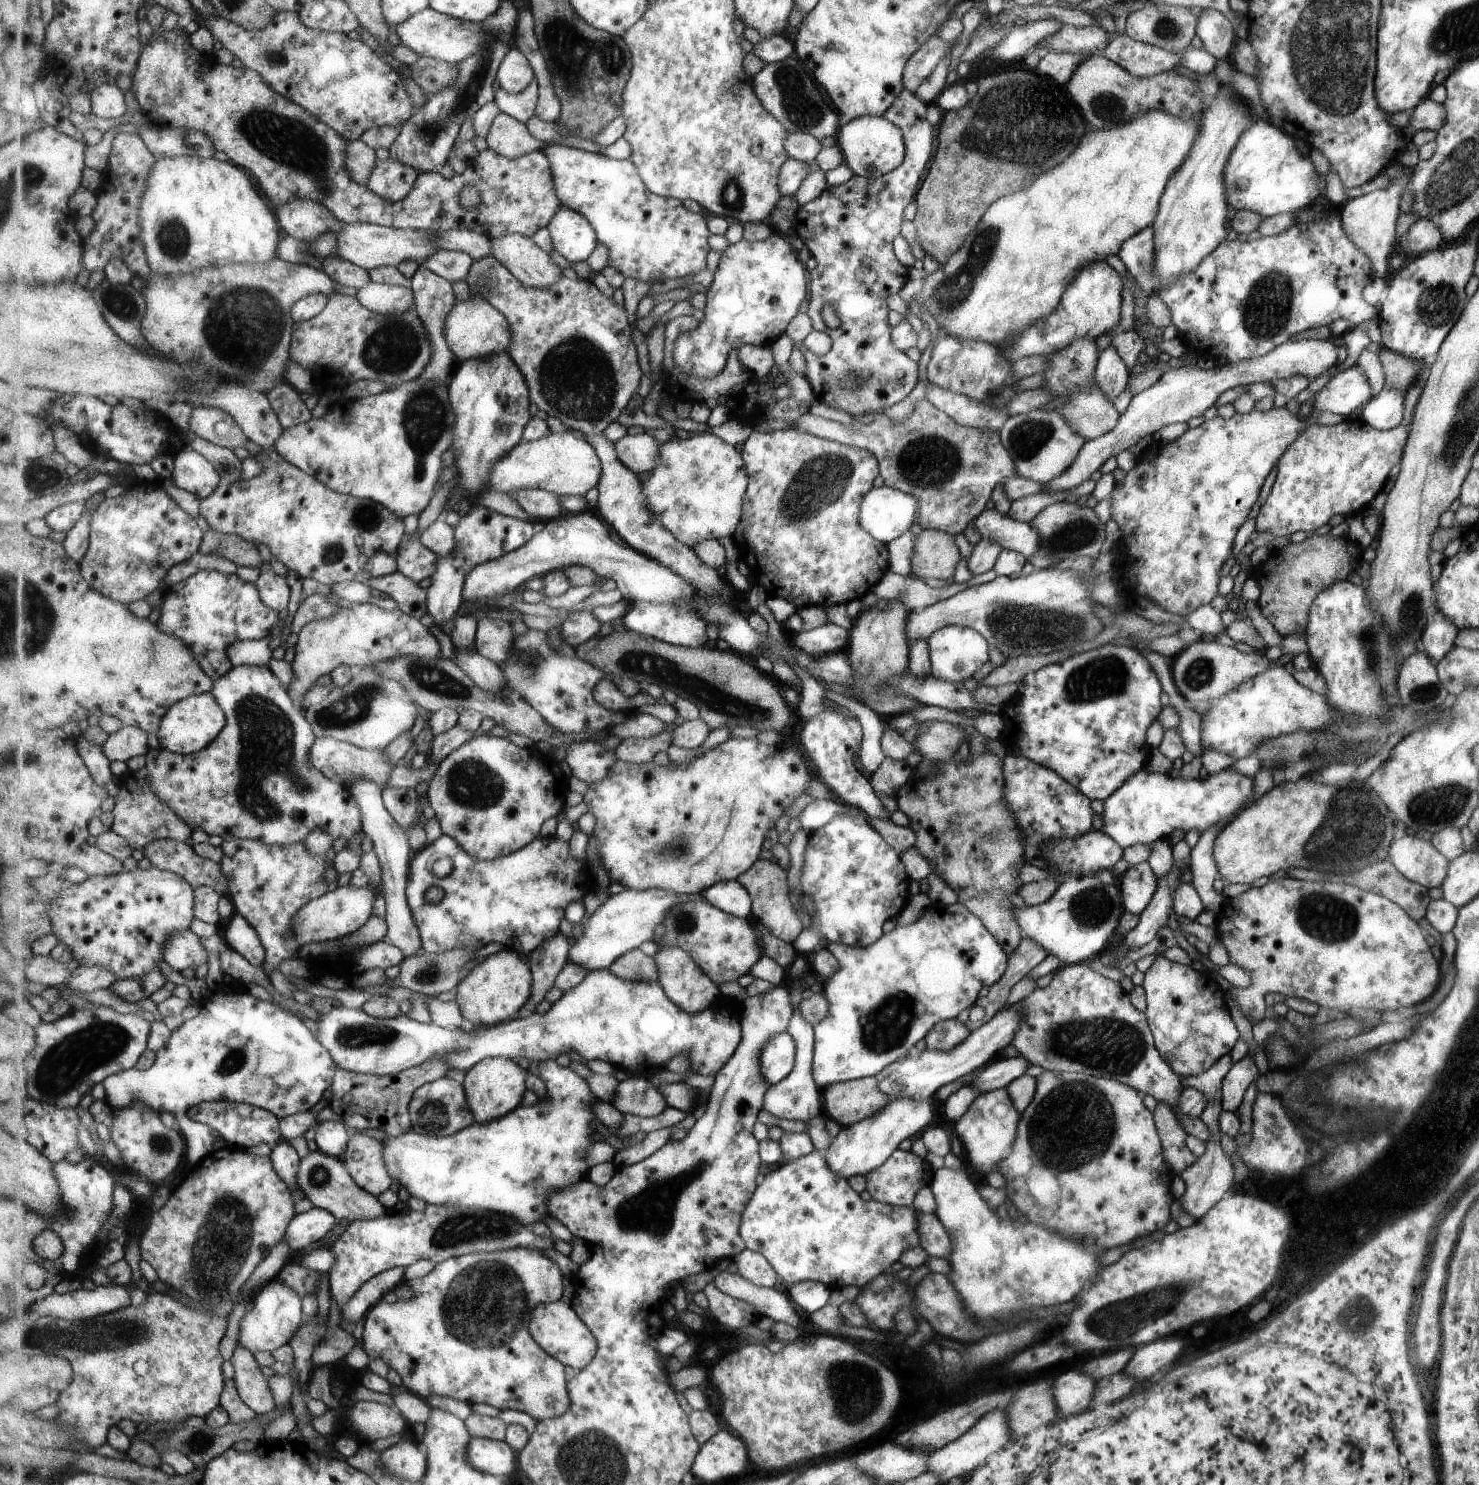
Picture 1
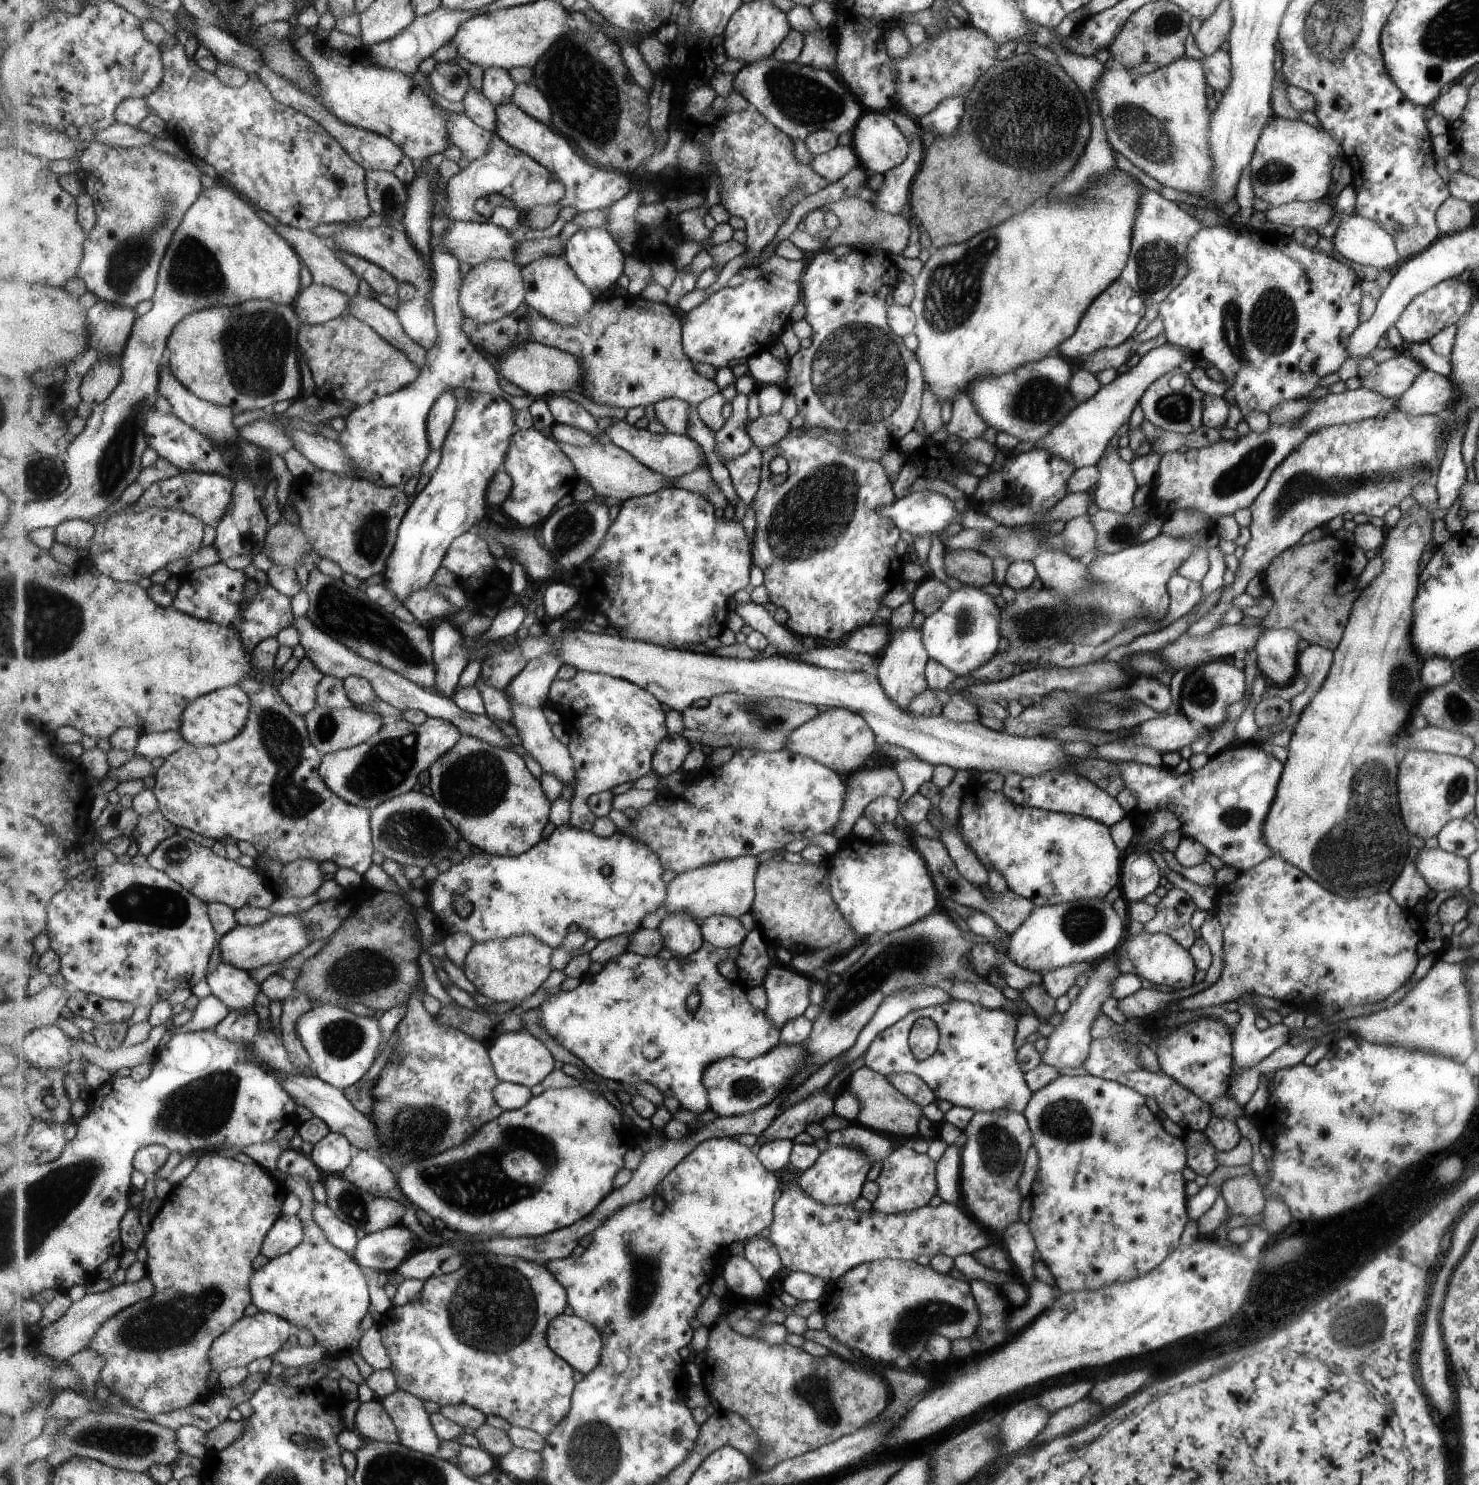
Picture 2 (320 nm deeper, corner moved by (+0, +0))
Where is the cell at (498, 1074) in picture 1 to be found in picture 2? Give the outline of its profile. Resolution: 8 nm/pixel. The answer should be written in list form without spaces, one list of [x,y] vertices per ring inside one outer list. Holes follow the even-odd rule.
[[[525,1029],[501,1032],[495,1041],[490,1043],[489,1049],[500,1081],[509,1081],[533,1088],[535,1084],[541,1084],[555,1070],[555,1056],[547,1048],[547,1044]]]

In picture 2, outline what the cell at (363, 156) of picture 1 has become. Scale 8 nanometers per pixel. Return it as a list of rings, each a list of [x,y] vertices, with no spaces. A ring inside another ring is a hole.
[[[391,171],[366,172],[366,187],[371,208],[384,217],[386,226],[404,230],[402,224],[408,201],[407,186]]]

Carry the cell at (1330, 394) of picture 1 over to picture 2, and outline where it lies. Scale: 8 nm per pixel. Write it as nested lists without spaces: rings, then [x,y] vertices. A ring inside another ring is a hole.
[[[1407,352],[1397,354],[1373,369],[1369,376],[1360,379],[1360,386],[1386,397],[1398,397],[1405,392],[1423,366]]]

